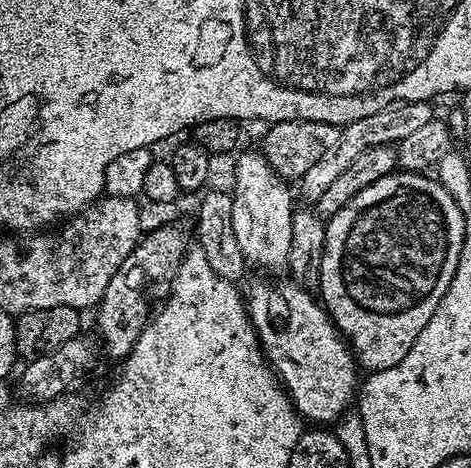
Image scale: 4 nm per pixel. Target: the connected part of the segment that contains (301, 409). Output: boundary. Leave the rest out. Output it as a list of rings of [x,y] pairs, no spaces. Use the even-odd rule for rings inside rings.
[[[289,278],[265,279],[269,280],[257,280],[250,286],[249,296],[247,292],[249,320],[257,331],[261,351],[265,353],[265,359],[269,361],[281,387],[289,395],[289,401],[293,403],[298,416],[306,421],[314,420],[317,426],[332,425],[350,411],[349,403],[352,400],[354,403],[359,388],[359,365],[345,337],[337,331],[333,319],[318,303],[312,291],[302,288]]]

